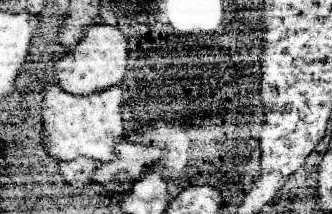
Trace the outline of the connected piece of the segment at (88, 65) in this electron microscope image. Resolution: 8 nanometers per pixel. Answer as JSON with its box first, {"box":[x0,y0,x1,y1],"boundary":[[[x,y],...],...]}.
{"box":[53,26,129,94],"boundary":[[[89,26],[85,30],[85,36],[55,62],[53,74],[61,90],[69,94],[91,94],[119,84],[127,72],[127,62],[129,62],[127,40],[117,28]]]}

